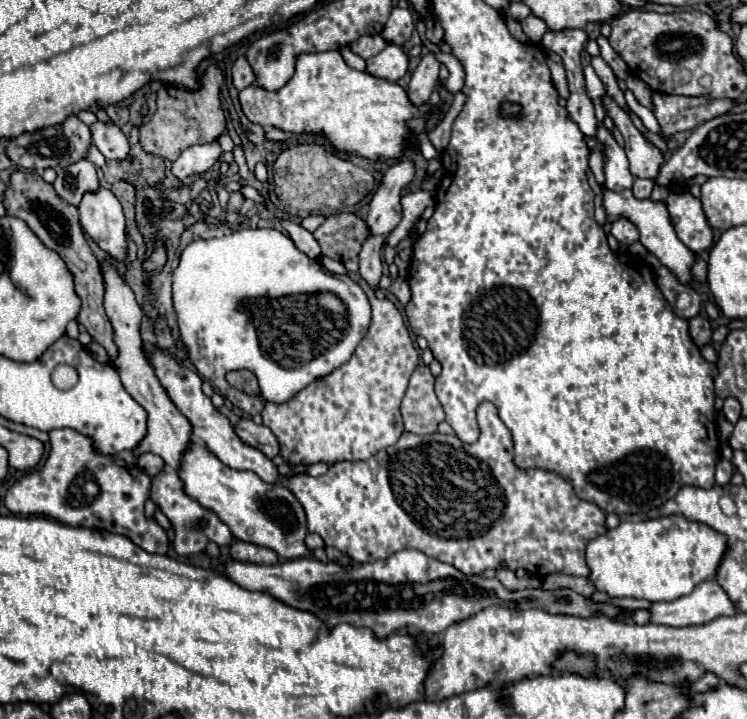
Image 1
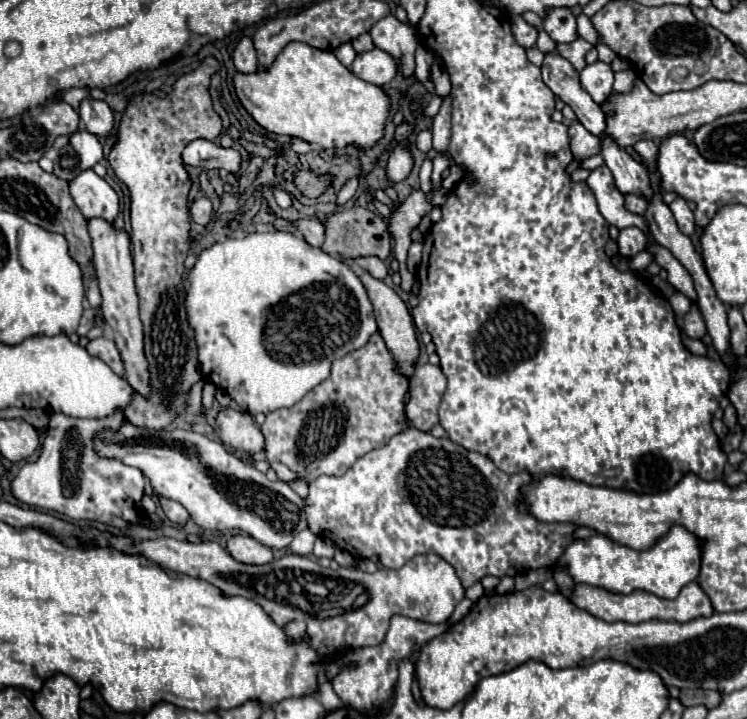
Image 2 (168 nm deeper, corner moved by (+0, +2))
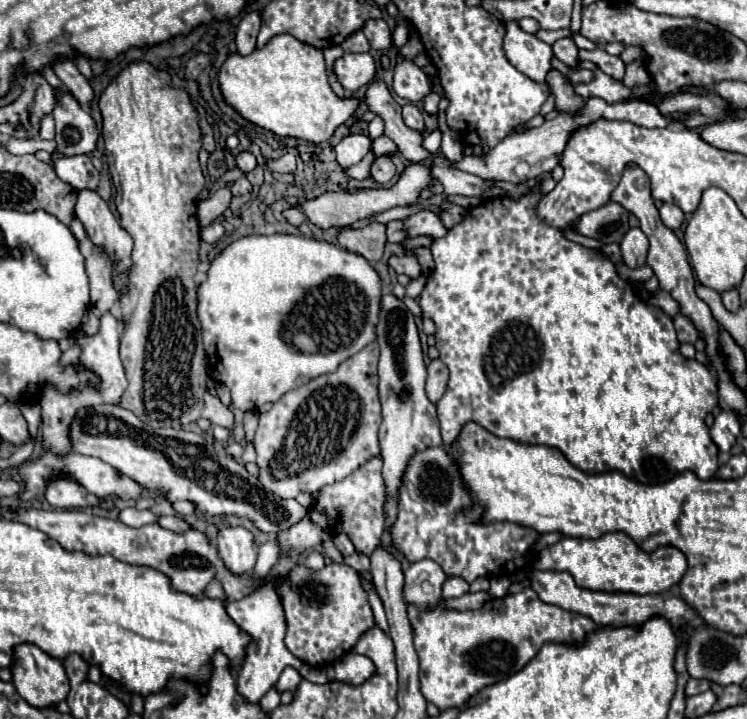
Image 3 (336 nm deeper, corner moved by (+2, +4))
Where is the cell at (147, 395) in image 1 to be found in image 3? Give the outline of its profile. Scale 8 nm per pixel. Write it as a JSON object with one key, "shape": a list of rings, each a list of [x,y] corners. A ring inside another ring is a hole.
{"shape":[[[78,190],[76,218],[84,224],[90,240],[102,246],[114,260],[114,284],[118,292],[126,290],[126,270],[130,268],[132,238],[110,212],[108,204],[100,198],[96,190]]]}

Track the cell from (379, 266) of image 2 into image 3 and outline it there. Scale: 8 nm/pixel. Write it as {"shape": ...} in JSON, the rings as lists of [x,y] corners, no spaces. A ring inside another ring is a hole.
{"shape":[[[370,222],[364,228],[340,228],[338,230],[338,244],[350,252],[364,256],[370,264],[378,262],[384,254],[386,246],[386,224]]]}

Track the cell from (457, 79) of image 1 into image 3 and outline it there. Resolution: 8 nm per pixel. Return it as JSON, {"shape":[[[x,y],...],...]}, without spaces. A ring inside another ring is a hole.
{"shape":[[[436,130],[436,132],[432,132],[432,134],[428,134],[428,136],[424,136],[424,140],[422,140],[422,146],[428,150],[428,152],[438,152],[440,150],[440,130]]]}

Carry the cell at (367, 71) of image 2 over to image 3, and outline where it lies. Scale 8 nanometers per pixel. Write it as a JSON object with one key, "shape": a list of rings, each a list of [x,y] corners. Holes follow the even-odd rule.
{"shape":[[[344,54],[334,62],[332,72],[336,74],[344,90],[354,92],[374,80],[376,60],[372,58],[372,54]]]}

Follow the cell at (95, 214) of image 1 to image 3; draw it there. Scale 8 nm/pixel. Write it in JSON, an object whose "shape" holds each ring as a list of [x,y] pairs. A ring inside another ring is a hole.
{"shape":[[[52,152],[52,166],[60,180],[72,184],[76,190],[80,188],[92,188],[98,186],[98,170],[92,166],[90,156],[62,156],[58,152]]]}

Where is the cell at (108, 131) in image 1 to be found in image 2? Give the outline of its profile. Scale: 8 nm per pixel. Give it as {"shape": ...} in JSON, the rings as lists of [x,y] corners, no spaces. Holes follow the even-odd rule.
{"shape":[[[86,98],[80,104],[78,114],[82,118],[84,130],[88,130],[90,134],[94,134],[98,138],[102,138],[102,136],[108,138],[110,136],[110,132],[114,128],[114,114],[112,114],[112,110],[106,102]]]}

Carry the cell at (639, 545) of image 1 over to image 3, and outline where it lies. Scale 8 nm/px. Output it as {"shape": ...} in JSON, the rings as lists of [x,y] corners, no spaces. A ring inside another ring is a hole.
{"shape":[[[608,532],[600,538],[560,538],[556,544],[546,546],[534,560],[538,570],[564,570],[570,572],[580,588],[596,592],[626,592],[626,594],[662,594],[680,582],[688,564],[678,548],[666,546],[648,554],[634,544],[624,532]]]}

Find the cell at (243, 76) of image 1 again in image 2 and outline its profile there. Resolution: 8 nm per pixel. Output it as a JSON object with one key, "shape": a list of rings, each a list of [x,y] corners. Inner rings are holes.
{"shape":[[[242,38],[240,44],[236,46],[236,50],[234,50],[234,66],[242,74],[254,74],[258,70],[256,50],[254,50],[250,38]]]}

